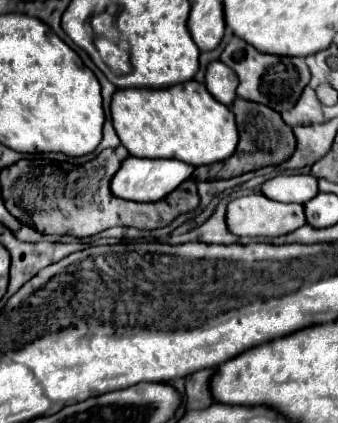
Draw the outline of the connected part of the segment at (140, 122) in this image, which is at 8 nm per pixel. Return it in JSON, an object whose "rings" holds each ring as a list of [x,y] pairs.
{"rings":[[[186,81],[182,85],[174,85],[172,89],[118,89],[112,97],[110,105],[114,129],[122,141],[122,145],[134,157],[144,159],[180,159],[194,167],[208,165],[214,161],[228,159],[238,145],[238,129],[234,113],[216,101],[198,81]]]}

